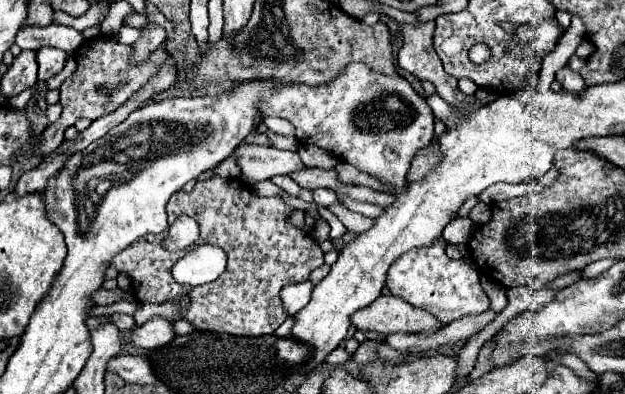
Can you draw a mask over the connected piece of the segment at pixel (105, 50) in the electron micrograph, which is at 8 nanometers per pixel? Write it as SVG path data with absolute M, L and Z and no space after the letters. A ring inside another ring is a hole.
M97 36L93 40L87 40L79 46L79 50L75 52L75 60L77 60L77 70L73 72L71 80L65 80L61 84L61 106L63 112L59 116L59 120L55 124L51 124L41 140L33 146L33 154L35 156L47 156L49 152L55 152L57 146L65 140L63 132L73 126L79 118L91 118L97 120L109 112L113 112L115 108L119 108L133 92L137 92L145 82L147 76L155 74L155 68L159 68L159 64L167 58L165 50L157 50L153 52L151 60L141 64L141 66L131 66L129 64L129 56L131 56L133 48L131 46L123 46L117 44L113 38L109 36Z

